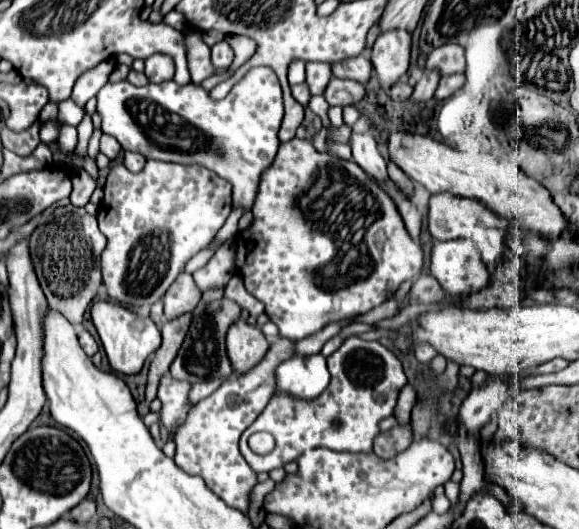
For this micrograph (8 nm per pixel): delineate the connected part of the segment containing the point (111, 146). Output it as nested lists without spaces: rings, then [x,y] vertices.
[[[107,134],[105,136],[101,136],[101,152],[109,158],[109,160],[115,160],[115,156],[121,152],[121,146],[119,146],[119,142],[115,140],[115,138],[109,138]]]

